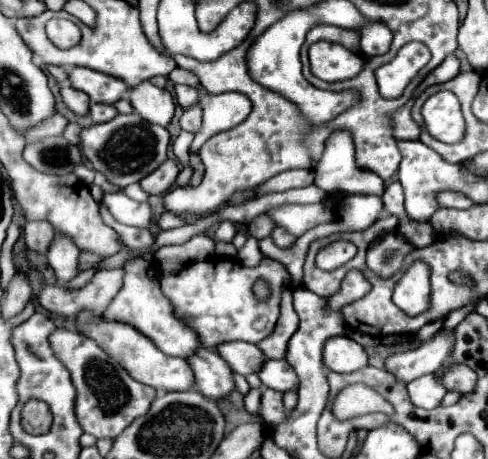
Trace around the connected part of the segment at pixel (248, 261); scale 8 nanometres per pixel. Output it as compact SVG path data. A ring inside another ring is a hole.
M248 237L246 245L238 251L238 257L236 257L236 259L238 259L242 265L252 267L252 265L258 265L260 257L262 257L262 253L260 253L260 249L258 249L258 239Z

